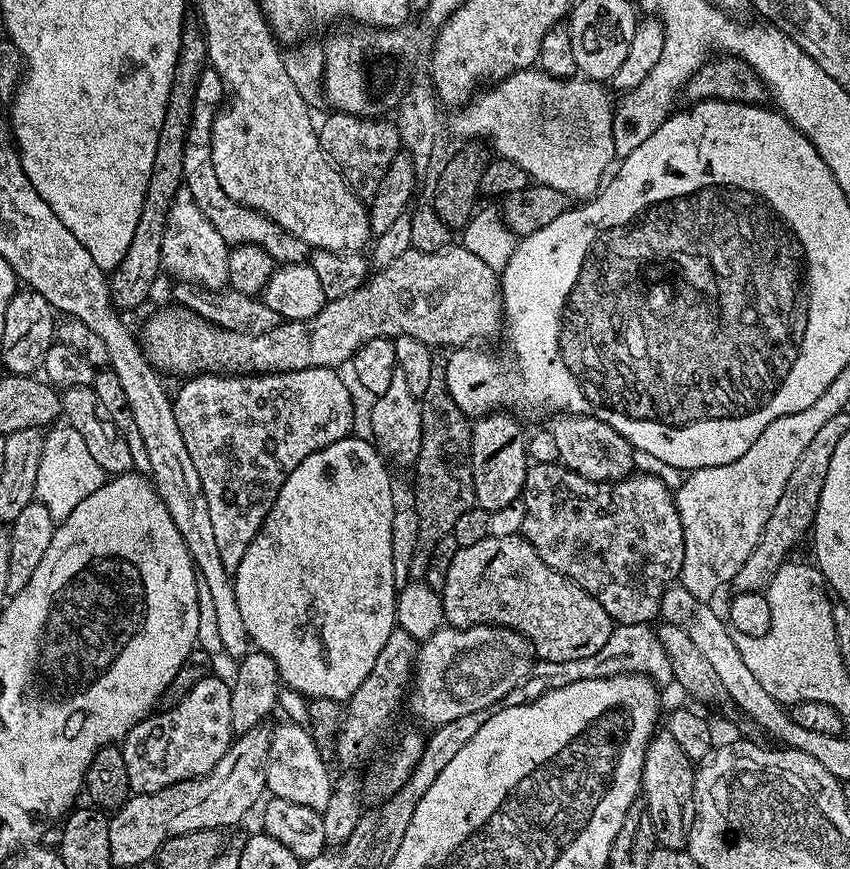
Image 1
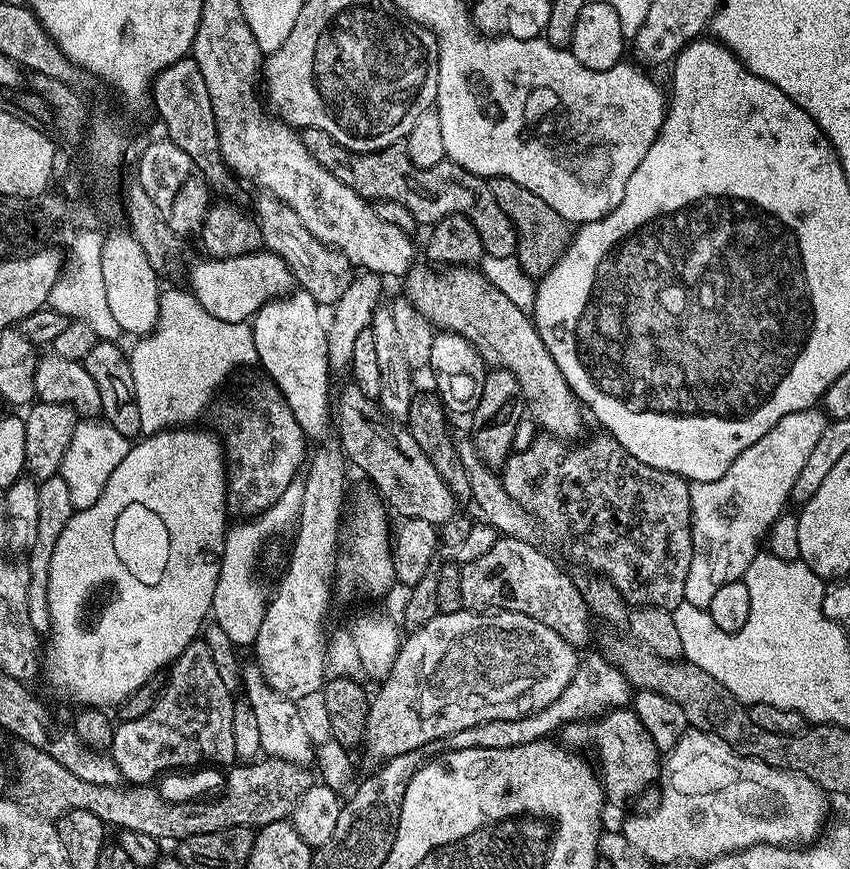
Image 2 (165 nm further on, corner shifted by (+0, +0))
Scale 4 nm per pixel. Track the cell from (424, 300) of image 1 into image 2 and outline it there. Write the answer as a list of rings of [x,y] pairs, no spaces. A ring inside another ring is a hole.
[[[413,266],[408,271],[406,299],[432,323],[433,328],[469,340],[489,369],[510,370],[520,383],[527,415],[529,412],[547,435],[575,441],[584,428],[585,409],[570,390],[566,378],[562,378],[562,370],[558,370],[558,362],[554,362],[550,350],[546,350],[531,315],[518,310],[502,290],[495,289],[479,267],[448,266],[443,270],[420,267]]]

